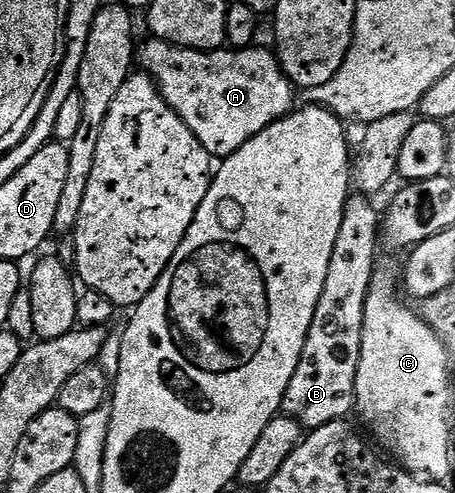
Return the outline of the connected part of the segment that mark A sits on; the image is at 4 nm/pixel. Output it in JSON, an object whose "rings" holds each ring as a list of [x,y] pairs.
{"rings":[[[148,37],[138,47],[138,63],[145,72],[151,73],[160,94],[180,115],[181,121],[198,137],[198,141],[214,157],[233,155],[246,141],[258,137],[274,121],[278,121],[293,110],[297,92],[279,59],[271,50],[255,46],[243,49],[217,49],[215,51],[193,51],[191,47],[178,47],[164,39]]]}

